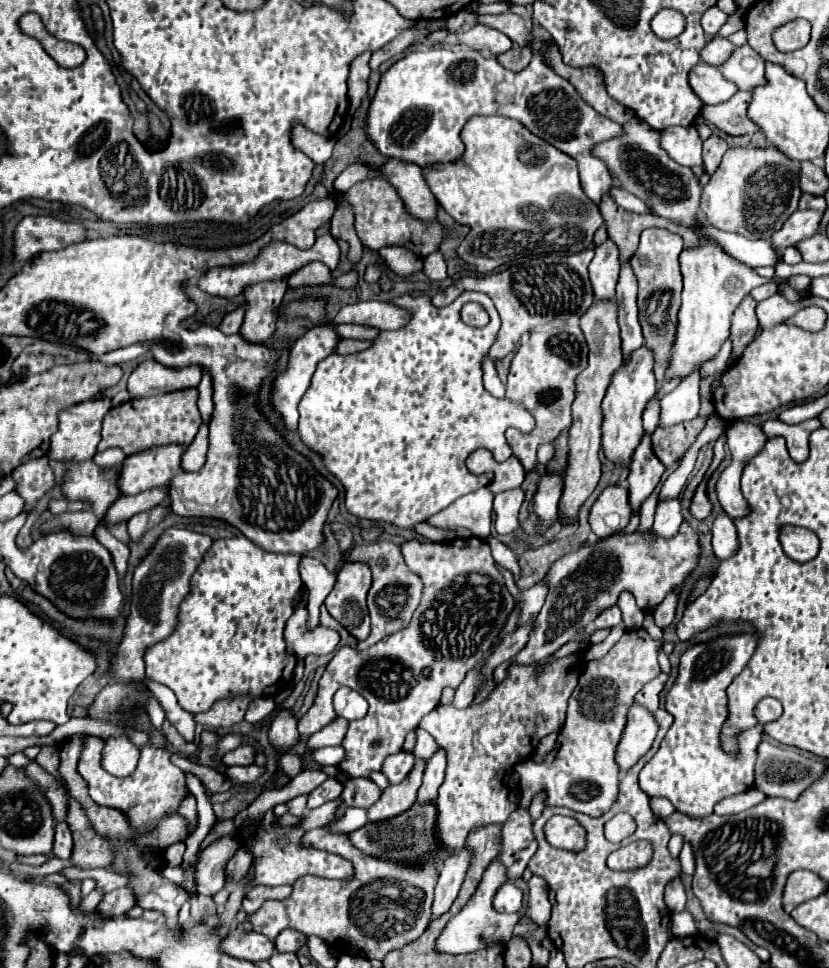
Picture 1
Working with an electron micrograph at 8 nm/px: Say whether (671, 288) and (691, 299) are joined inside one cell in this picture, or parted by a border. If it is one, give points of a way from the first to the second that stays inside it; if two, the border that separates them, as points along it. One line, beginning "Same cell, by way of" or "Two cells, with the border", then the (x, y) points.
Two cells, with the border (670, 350), (673, 346), (674, 334), (676, 333), (678, 323), (678, 312), (681, 306), (682, 275), (679, 257), (682, 253), (682, 250), (684, 250)

